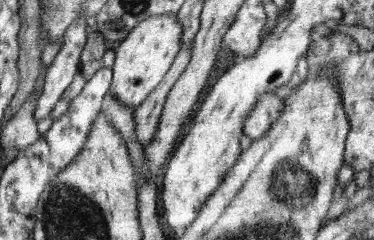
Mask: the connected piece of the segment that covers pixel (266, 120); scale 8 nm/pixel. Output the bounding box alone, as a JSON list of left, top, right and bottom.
[243,93,285,140]

